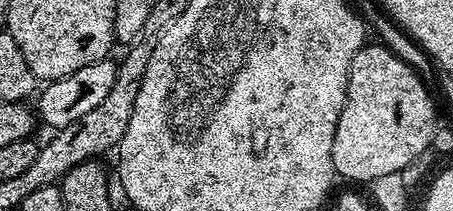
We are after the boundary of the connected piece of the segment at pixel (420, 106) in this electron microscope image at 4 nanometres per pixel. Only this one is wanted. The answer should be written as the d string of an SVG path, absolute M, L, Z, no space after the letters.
M366 43L355 54L349 71L347 94L343 114L339 114L339 126L335 130L335 142L331 146L333 171L345 180L364 180L370 182L383 174L404 173L412 160L417 160L426 151L430 151L433 133L437 131L437 108L433 105L433 96L421 76L401 56L396 56L389 48L381 44Z

